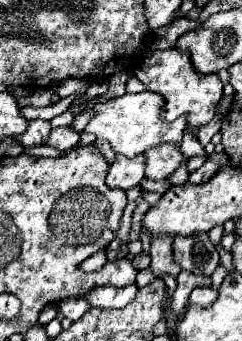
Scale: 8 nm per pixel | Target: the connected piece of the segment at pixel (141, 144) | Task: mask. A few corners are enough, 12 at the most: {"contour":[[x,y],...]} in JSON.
{"contour":[[159,93],[97,101],[85,133],[125,157],[181,143],[185,117],[167,123]]}

